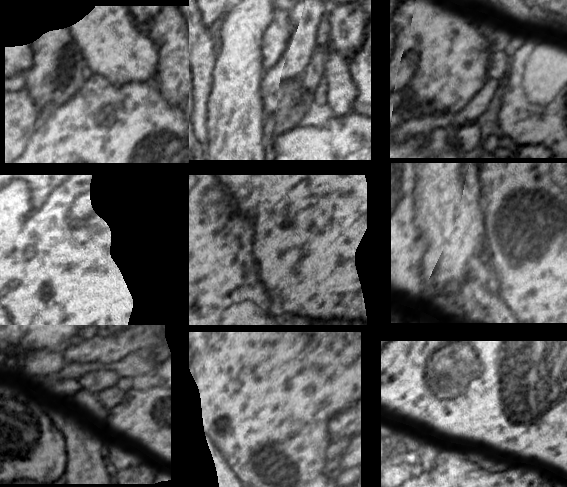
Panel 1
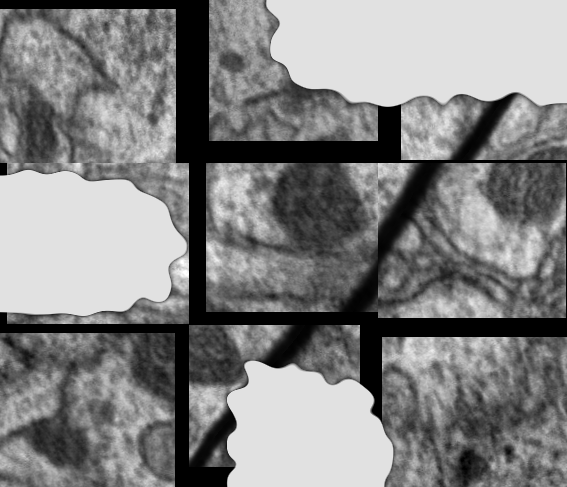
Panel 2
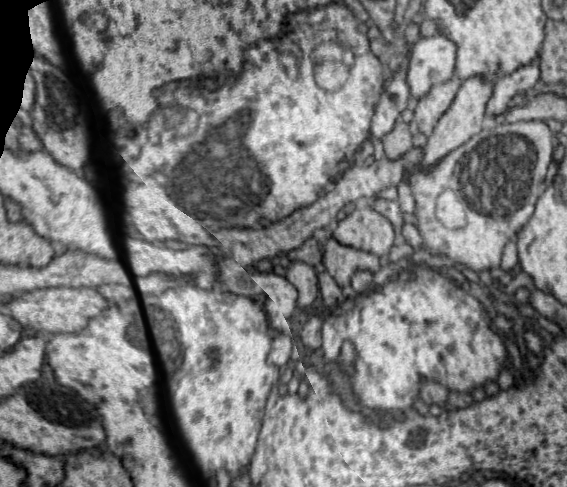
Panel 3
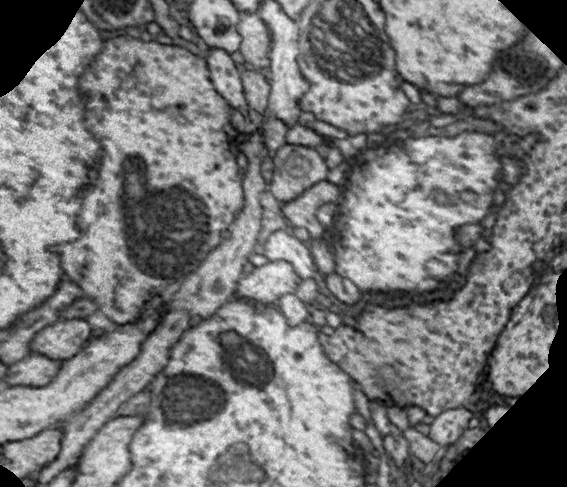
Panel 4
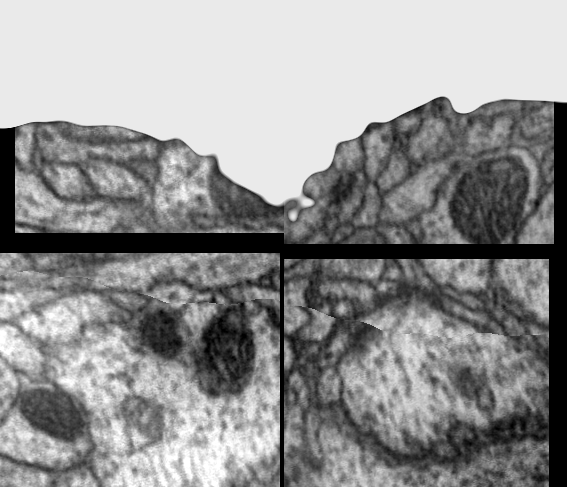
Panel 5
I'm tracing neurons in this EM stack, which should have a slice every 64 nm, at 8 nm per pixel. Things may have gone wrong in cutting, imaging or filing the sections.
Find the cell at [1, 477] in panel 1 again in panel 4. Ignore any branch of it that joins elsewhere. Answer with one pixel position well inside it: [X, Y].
[344, 53]

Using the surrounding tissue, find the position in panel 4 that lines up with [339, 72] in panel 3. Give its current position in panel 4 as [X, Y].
[160, 81]

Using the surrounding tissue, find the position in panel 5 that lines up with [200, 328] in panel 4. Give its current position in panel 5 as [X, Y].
[191, 288]

